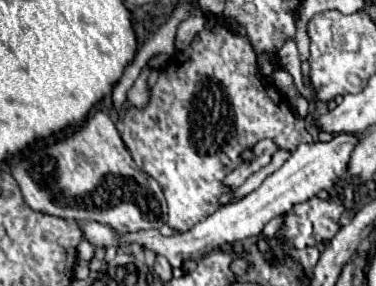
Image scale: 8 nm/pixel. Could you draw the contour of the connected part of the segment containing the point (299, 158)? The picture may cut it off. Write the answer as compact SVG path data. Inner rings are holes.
M334 135L334 139L330 143L310 143L310 145L300 145L290 159L272 175L268 175L264 179L264 183L252 191L250 195L246 195L242 201L238 203L230 203L220 207L216 213L212 213L210 217L206 217L202 223L194 225L188 233L174 233L172 237L164 237L160 235L158 229L150 229L150 231L134 231L134 233L120 233L114 231L112 227L106 227L102 223L80 223L80 231L84 235L84 239L94 245L94 247L102 247L102 249L122 249L126 245L140 245L146 251L152 251L154 255L164 255L172 267L180 267L184 261L188 259L202 259L204 253L210 253L214 249L222 249L228 247L236 241L242 241L246 237L254 237L260 235L264 225L274 219L276 215L288 213L294 205L308 201L314 195L320 195L322 191L328 191L332 187L336 187L348 159L350 153L354 149L354 145L358 143L358 135Z

